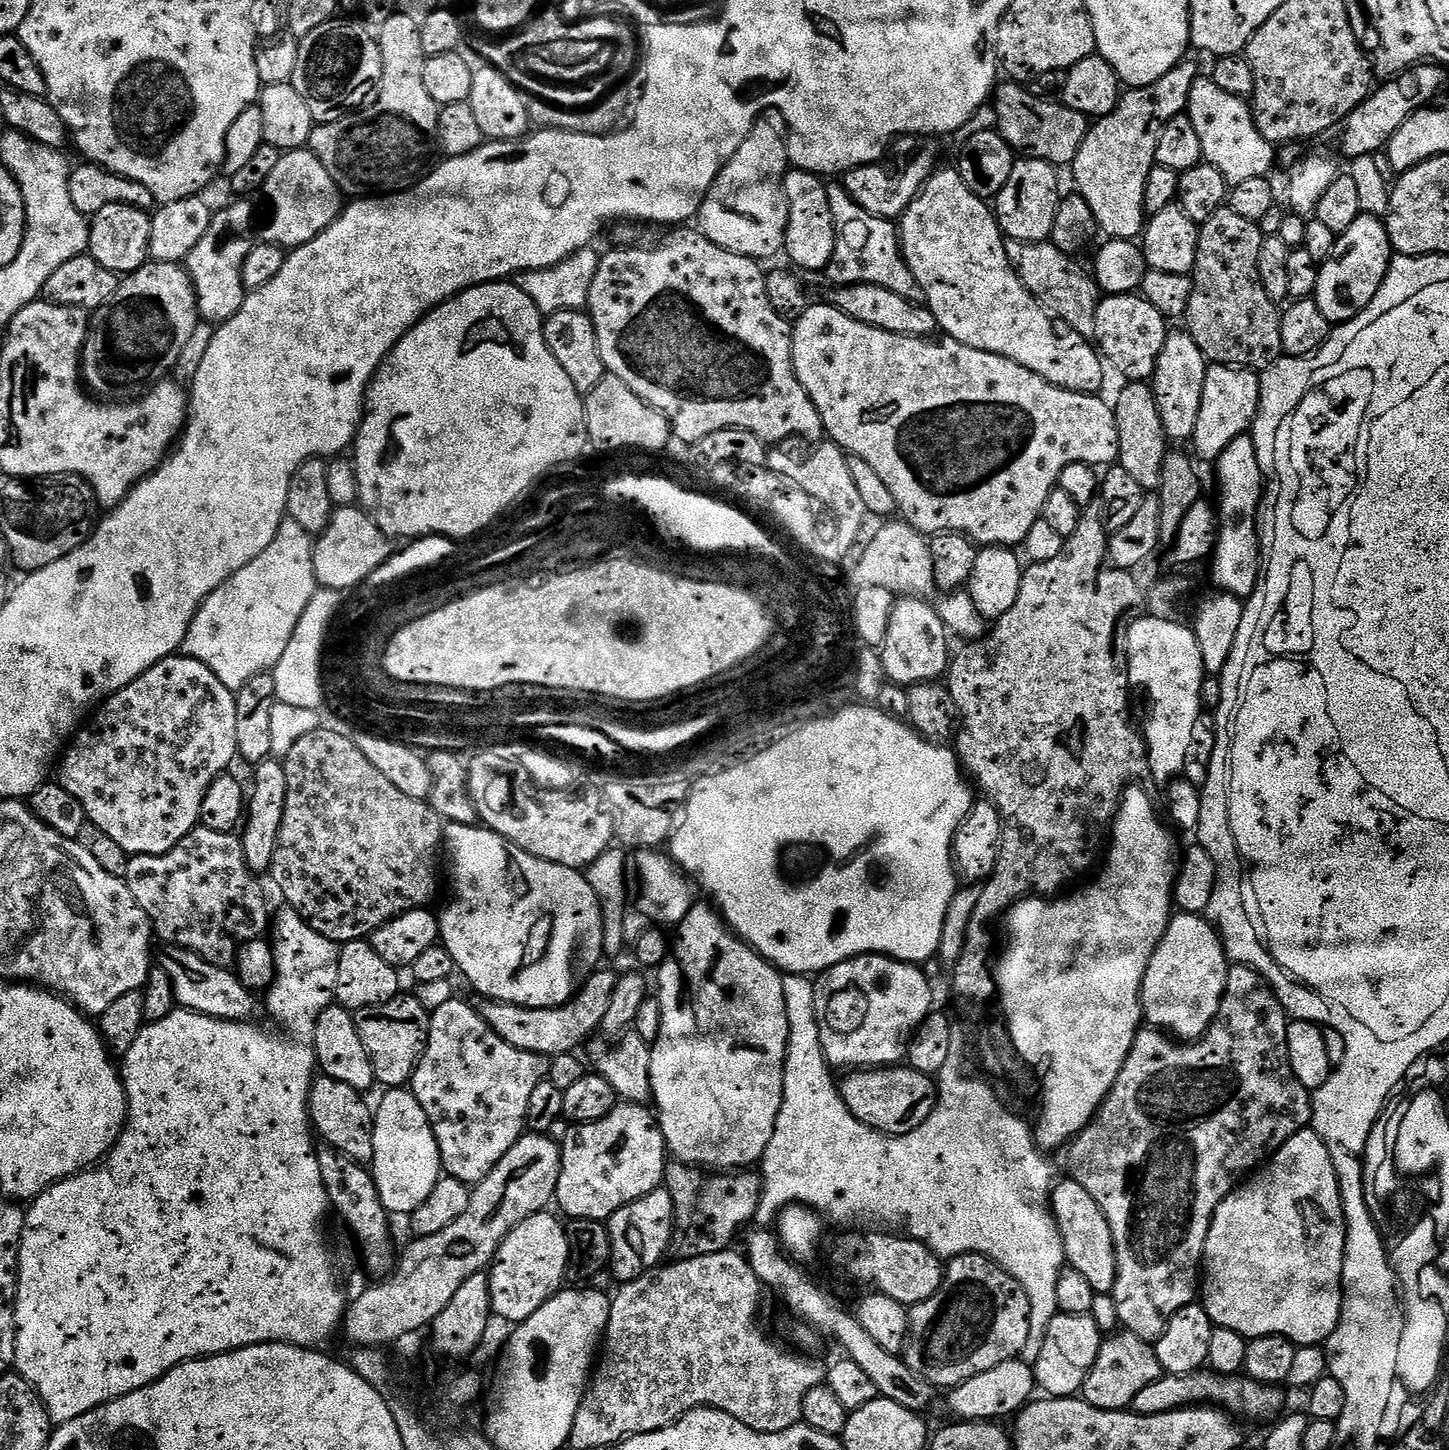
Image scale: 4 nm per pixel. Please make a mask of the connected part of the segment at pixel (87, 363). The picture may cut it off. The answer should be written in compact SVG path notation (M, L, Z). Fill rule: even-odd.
M149 262L142 265L138 271L127 273L121 279L114 302L109 304L106 310L101 310L91 317L88 338L82 353L83 383L104 402L137 399L142 390L160 383L171 373L168 371L179 362L184 347L191 342L192 335L196 332L196 323L200 324L201 320L195 284L183 263Z

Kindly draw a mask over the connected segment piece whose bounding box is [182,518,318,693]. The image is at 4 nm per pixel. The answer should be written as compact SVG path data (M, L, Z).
M285 518L278 534L274 534L274 542L270 542L270 546L266 546L266 550L262 550L254 562L242 566L238 574L231 576L221 588L205 598L204 605L190 622L190 630L184 639L183 655L210 666L210 670L218 674L222 686L235 693L240 692L242 686L250 682L250 678L263 672L272 672L282 654L286 654L286 646L290 646L290 638L294 638L294 630L318 590L313 547L313 537L302 530L298 522Z

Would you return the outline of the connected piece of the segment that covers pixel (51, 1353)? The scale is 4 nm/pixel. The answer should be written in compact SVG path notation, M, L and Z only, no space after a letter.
M177 1010L177 1011L174 1011L174 1012L172 1012L172 1013L171 1013L171 1014L170 1014L170 1015L169 1015L169 1016L167 1016L167 1017L166 1017L166 1018L162 1018L162 1022L154 1022L154 1023L153 1023L153 1024L149 1024L149 1023L145 1023L145 1024L144 1024L144 1026L143 1026L143 1028L142 1028L142 1030L141 1030L141 1032L140 1032L140 1033L139 1033L139 1034L138 1034L138 1036L137 1036L137 1038L136 1038L136 1039L135 1039L135 1041L134 1041L134 1046L132 1046L132 1047L131 1047L131 1048L130 1048L130 1050L129 1050L129 1052L128 1052L128 1053L126 1053L126 1054L124 1054L124 1055L123 1055L123 1056L122 1056L122 1062L124 1062L124 1068L123 1068L123 1064L122 1064L122 1079L123 1079L123 1081L124 1081L124 1089L125 1089L125 1090L126 1090L126 1094L127 1094L127 1095L128 1095L128 1122L127 1122L127 1124L125 1124L125 1126L124 1126L124 1132L123 1132L123 1134L122 1134L122 1135L121 1135L121 1136L120 1136L120 1138L119 1138L119 1140L118 1140L118 1142L117 1142L117 1143L116 1143L116 1145L114 1145L114 1146L113 1146L113 1147L112 1147L112 1150L111 1150L111 1152L109 1152L109 1153L108 1153L108 1155L107 1155L107 1156L105 1156L105 1157L104 1157L104 1159L103 1159L103 1161L102 1161L102 1163L101 1163L101 1164L100 1164L100 1165L99 1165L99 1166L93 1166L93 1167L91 1167L91 1168L89 1168L89 1169L88 1169L88 1171L86 1171L86 1172L80 1172L80 1173L79 1173L79 1174L78 1174L78 1175L77 1175L77 1176L71 1176L71 1177L70 1177L70 1178L66 1178L66 1179L65 1179L65 1180L58 1180L58 1181L56 1181L56 1183L55 1183L55 1184L52 1184L52 1185L50 1185L50 1187L49 1187L49 1188L48 1188L48 1189L47 1189L47 1190L45 1190L45 1192L43 1192L43 1194L41 1194L41 1195L40 1195L40 1196L39 1196L39 1198L37 1198L37 1200L34 1200L34 1201L31 1201L31 1203L29 1203L29 1204L28 1204L28 1205L27 1205L27 1208L26 1208L26 1215L25 1215L25 1217L24 1217L24 1237L23 1237L23 1238L22 1238L22 1242L21 1242L21 1243L20 1243L20 1267L19 1267L19 1269L20 1269L20 1277L19 1277L19 1278L18 1278L18 1286L17 1286L17 1287L16 1287L16 1363L15 1363L15 1365L14 1365L14 1368L15 1368L15 1371L16 1371L16 1372L17 1372L17 1373L19 1373L19 1375L21 1375L21 1376L23 1376L23 1378L24 1378L24 1380L25 1380L25 1381L26 1381L26 1382L27 1382L27 1383L28 1383L28 1385L30 1385L30 1386L31 1386L31 1388L33 1388L33 1389L34 1389L34 1390L35 1390L35 1391L36 1391L36 1392L37 1392L37 1394L39 1394L39 1395L40 1395L40 1401L42 1401L42 1403L44 1403L44 1408L45 1408L45 1409L46 1409L46 1410L47 1410L47 1412L48 1412L48 1417L50 1417L50 1418L51 1418L51 1420L52 1420L52 1422L53 1422L53 1425L56 1425L56 1426L59 1426L59 1425L61 1425L61 1424L65 1424L65 1423L66 1423L66 1422L70 1422L70 1421L71 1421L71 1420L73 1420L73 1419L74 1419L74 1418L78 1418L78 1417L79 1417L79 1416L84 1416L84 1415L86 1415L86 1414L87 1414L87 1413L88 1413L88 1412L93 1412L93 1410L94 1410L94 1409L96 1409L96 1408L100 1408L100 1407L102 1407L102 1405L103 1405L103 1404L109 1404L109 1402L111 1402L111 1401L112 1401L112 1400L117 1400L117 1399L118 1399L118 1398L122 1398L122 1397L123 1397L123 1396L125 1396L125 1395L126 1395L126 1394L134 1394L134 1390L142 1390L142 1389L143 1389L143 1388L144 1388L144 1387L145 1387L145 1386L147 1386L147 1384L153 1384L153 1382L154 1382L154 1381L155 1381L155 1380L160 1380L160 1379L162 1379L162 1378L163 1378L163 1377L164 1377L164 1375L165 1375L165 1374L166 1374L166 1373L168 1373L168 1372L169 1372L169 1371L170 1371L170 1370L174 1370L174 1369L175 1369L175 1368L176 1368L176 1367L178 1367L178 1365L180 1365L180 1364L184 1364L184 1363L186 1363L186 1362L187 1362L187 1360L203 1360L203 1359L204 1359L204 1357L206 1357L206 1356L220 1356L220 1355L221 1355L221 1354L223 1354L223 1352L233 1352L233 1351L234 1351L234 1350L238 1350L238 1349L239 1349L239 1348L249 1348L249 1347L250 1347L250 1346L254 1346L254 1345L255 1345L255 1344L296 1344L296 1345L298 1345L298 1346L299 1346L299 1348L311 1348L311 1347L313 1347L313 1346L320 1346L320 1345L323 1345L323 1344L320 1344L320 1343L322 1343L322 1342L323 1342L323 1340L328 1340L328 1339L330 1339L330 1338L331 1338L331 1336L332 1336L332 1335L334 1335L334 1334L335 1334L335 1332L338 1332L338 1329L339 1329L339 1328L340 1328L340 1327L341 1327L341 1325L343 1325L343 1323L344 1323L344 1316L345 1316L345 1313L346 1313L346 1309L347 1309L347 1308L348 1308L348 1306L349 1306L349 1304L350 1304L350 1300L349 1300L349 1297L347 1297L347 1298L346 1298L346 1297L344 1297L344 1292L343 1292L343 1290L342 1290L342 1289L340 1289L340 1288L339 1288L339 1286L338 1286L338 1285L336 1285L336 1268L335 1268L335 1266L334 1266L334 1265L332 1265L332 1256L331 1256L331 1254L330 1254L330 1253L328 1253L328 1240L327 1240L327 1238L326 1238L326 1237L324 1237L324 1228L323 1228L323 1224L324 1224L324 1219L326 1219L326 1218L327 1218L327 1216L328 1216L328 1212L329 1212L329 1216L330 1216L330 1205L329 1205L329 1203L328 1203L328 1195L327 1195L327 1194L326 1194L326 1186L325 1186L325 1185L324 1185L324 1183L323 1183L323 1182L322 1182L322 1172L321 1172L321 1171L320 1171L320 1170L318 1170L318 1158L317 1158L317 1157L316 1157L316 1150L317 1150L317 1145L316 1145L316 1144L315 1144L315 1143L313 1143L313 1144L312 1144L312 1140L313 1140L313 1141L314 1141L314 1132L313 1132L313 1126L312 1126L312 1122L311 1122L311 1120L309 1120L309 1118L308 1118L308 1095L309 1095L309 1094L310 1094L310 1090L311 1090L311 1089L312 1089L312 1081L313 1081L313 1079L314 1079L314 1077L315 1077L315 1076L316 1076L316 1075L317 1075L317 1072L318 1072L318 1065L317 1065L317 1063L316 1063L316 1052L315 1052L315 1051L314 1051L314 1050L313 1050L313 1048L312 1048L312 1046L311 1046L311 1043L309 1043L309 1041L308 1041L308 1040L307 1040L307 1039L304 1039L304 1040L291 1040L291 1038L290 1038L290 1037L288 1037L288 1036L275 1036L275 1034L274 1034L274 1033L272 1033L272 1032L263 1032L263 1030L262 1030L262 1029L260 1029L260 1028L255 1028L255 1026L254 1026L254 1025L255 1025L255 1023L252 1023L252 1022L237 1022L237 1021L234 1021L234 1020L215 1020L215 1018L214 1018L214 1017L213 1017L213 1016L203 1016L203 1015L202 1015L202 1014L198 1014L198 1013L197 1013L197 1012L190 1012L190 1011L187 1011L187 1010Z

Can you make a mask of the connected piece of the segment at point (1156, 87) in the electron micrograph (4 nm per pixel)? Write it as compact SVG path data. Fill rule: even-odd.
M1188 63L1174 66L1170 74L1162 74L1150 86L1125 91L1116 109L1089 127L1070 166L1076 179L1075 191L1090 206L1096 227L1103 235L1105 232L1105 237L1135 241L1144 231L1146 178L1157 164L1158 138L1162 138L1162 130L1171 120L1185 115L1190 90L1198 79L1195 66Z

